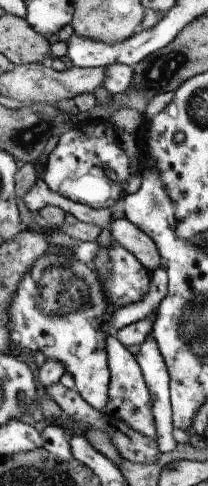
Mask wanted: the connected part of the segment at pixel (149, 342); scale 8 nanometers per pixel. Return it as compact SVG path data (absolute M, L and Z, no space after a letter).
M150 335L141 345L135 355L141 367L145 382L152 396L152 413L158 437L159 451L168 452L176 447L176 440L172 436L173 419L171 410L171 395L169 390L169 373L158 349L157 343Z

